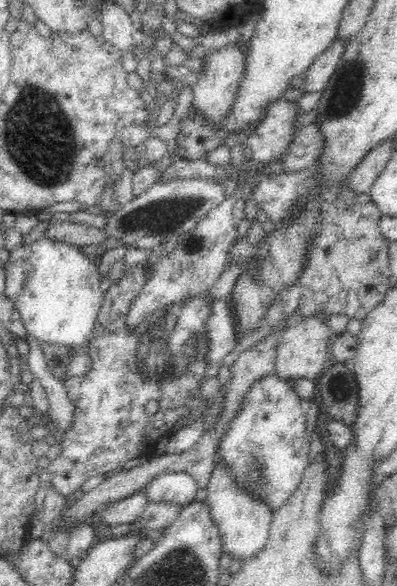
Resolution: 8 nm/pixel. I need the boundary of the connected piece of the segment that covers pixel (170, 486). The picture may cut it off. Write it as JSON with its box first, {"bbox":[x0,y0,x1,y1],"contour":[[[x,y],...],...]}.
{"bbox":[144,471,198,506],"contour":[[[185,471],[157,475],[144,490],[151,502],[168,502],[184,506],[196,497],[198,482]]]}

